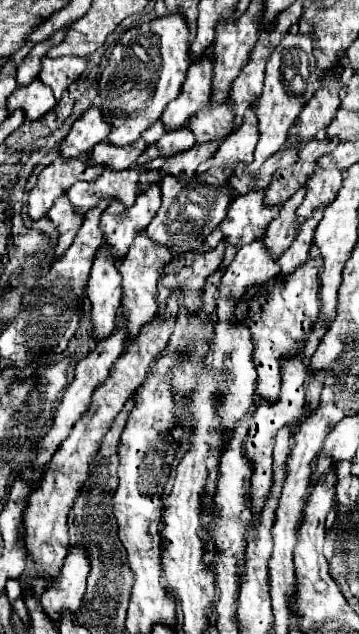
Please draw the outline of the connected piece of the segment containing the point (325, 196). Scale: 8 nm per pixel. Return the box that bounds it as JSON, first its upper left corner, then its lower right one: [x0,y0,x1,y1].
[298,169,342,223]

